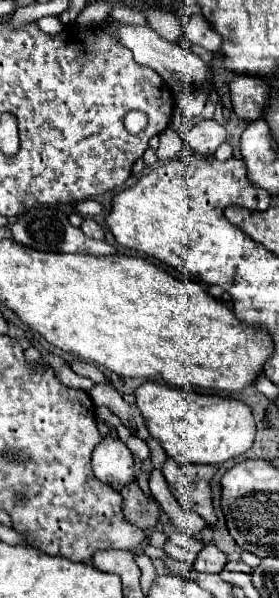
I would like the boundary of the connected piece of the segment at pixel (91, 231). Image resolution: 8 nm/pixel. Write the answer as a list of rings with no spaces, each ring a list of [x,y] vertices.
[[[86,218],[86,220],[82,222],[80,230],[82,230],[86,236],[90,236],[90,238],[104,240],[104,230],[102,230],[102,226],[100,226],[96,220],[92,220],[92,218]]]

